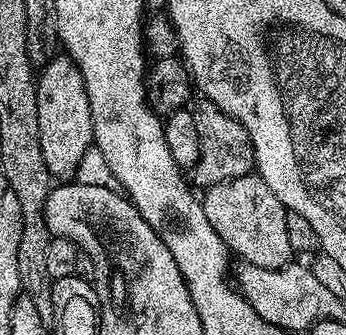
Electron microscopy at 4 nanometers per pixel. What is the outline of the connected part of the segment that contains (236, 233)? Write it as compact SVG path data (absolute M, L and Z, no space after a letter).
M251 174L244 178L236 178L232 182L220 182L205 189L201 197L202 209L208 222L212 224L212 230L226 243L239 261L251 264L257 268L285 268L291 263L295 255L292 246L288 242L288 222L286 221L287 208L282 205L280 198L268 190L268 186L262 181L262 177Z

